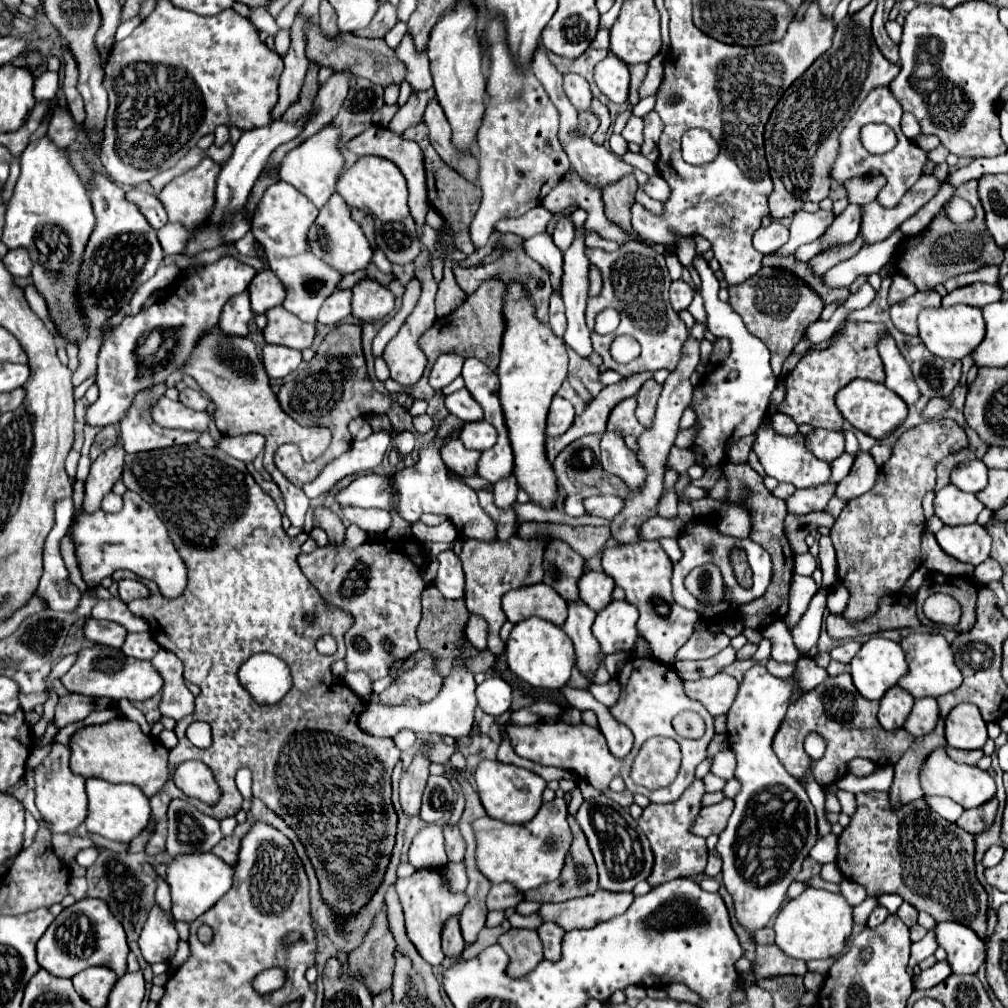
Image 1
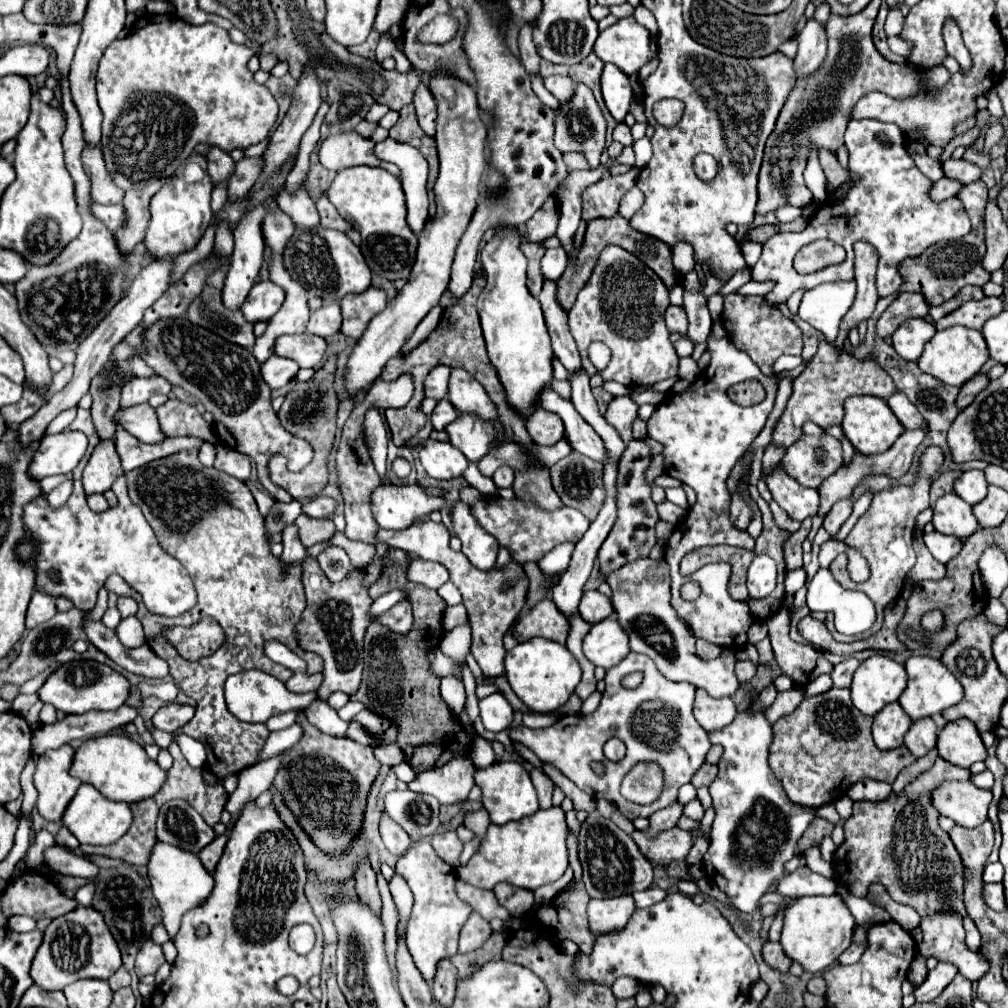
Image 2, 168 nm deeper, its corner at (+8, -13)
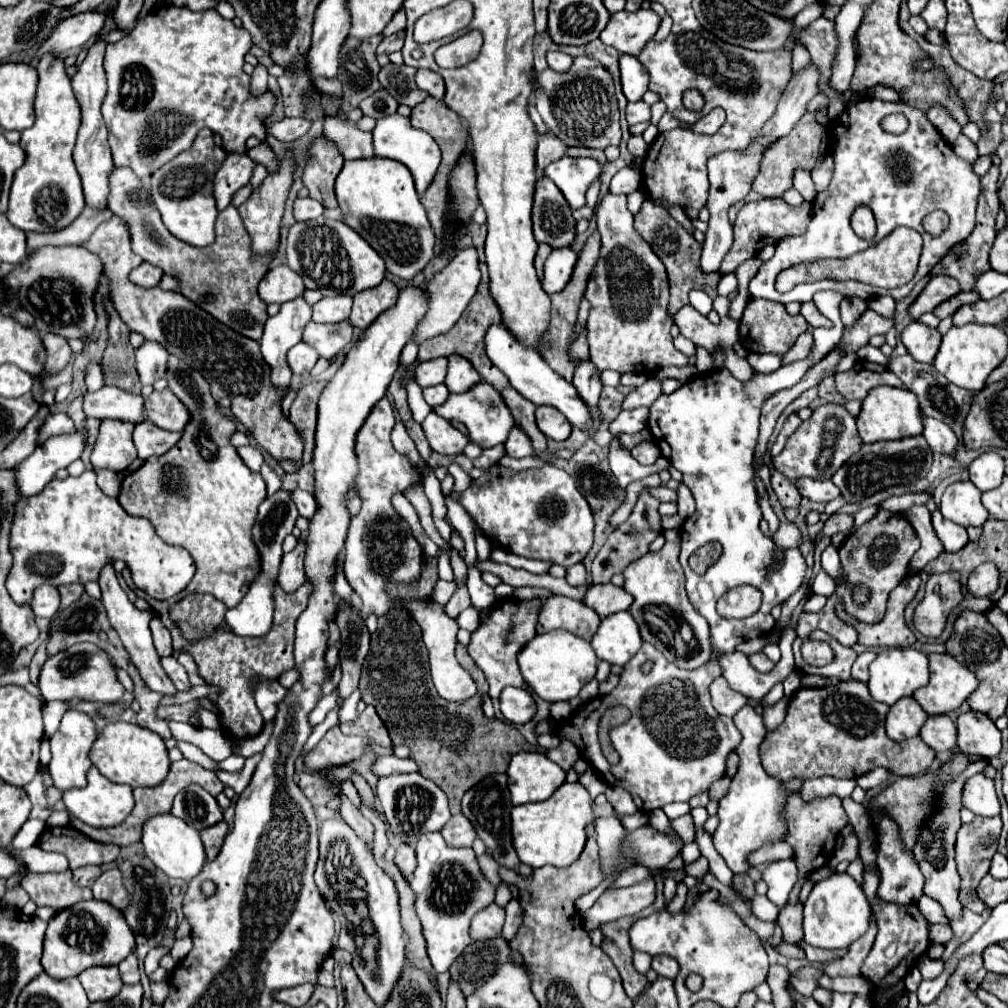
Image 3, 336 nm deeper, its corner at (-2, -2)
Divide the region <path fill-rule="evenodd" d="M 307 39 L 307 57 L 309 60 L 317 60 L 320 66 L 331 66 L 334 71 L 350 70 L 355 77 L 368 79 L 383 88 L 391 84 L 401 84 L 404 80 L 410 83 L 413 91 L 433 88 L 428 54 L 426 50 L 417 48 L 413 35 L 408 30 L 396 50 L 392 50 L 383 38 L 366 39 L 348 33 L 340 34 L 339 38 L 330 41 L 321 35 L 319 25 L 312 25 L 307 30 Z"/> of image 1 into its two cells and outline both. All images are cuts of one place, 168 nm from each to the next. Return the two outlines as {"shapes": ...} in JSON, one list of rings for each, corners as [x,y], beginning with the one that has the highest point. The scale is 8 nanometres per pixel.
{"shapes":[[[[312,25],[307,30],[307,39],[307,57],[309,60],[317,60],[320,66],[331,66],[334,71],[350,70],[355,77],[368,79],[383,88],[391,84],[401,84],[405,80],[407,68],[404,62],[396,58],[395,50],[392,50],[383,38],[366,39],[343,33],[339,38],[330,41],[321,35],[319,25]]],[[[410,31],[401,38],[396,46],[396,58],[404,62],[407,68],[405,81],[410,83],[413,91],[423,91],[433,88],[433,80],[429,67],[429,57],[426,50],[419,50],[414,44],[413,35]]]]}

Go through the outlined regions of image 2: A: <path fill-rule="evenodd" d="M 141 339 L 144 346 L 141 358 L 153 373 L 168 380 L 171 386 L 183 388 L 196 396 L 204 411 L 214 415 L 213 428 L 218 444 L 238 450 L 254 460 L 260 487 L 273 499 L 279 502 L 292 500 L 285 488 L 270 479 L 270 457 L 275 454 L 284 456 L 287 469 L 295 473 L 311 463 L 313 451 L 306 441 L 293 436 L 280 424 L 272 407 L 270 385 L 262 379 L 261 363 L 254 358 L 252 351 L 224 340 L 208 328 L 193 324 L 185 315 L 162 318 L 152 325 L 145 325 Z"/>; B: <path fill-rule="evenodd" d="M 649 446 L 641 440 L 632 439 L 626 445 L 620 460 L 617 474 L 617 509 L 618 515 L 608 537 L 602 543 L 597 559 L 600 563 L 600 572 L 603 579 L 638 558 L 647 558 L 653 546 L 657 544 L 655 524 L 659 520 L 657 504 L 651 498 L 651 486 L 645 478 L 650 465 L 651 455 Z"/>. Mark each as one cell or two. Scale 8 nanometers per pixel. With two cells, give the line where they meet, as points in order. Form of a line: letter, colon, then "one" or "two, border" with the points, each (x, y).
A: one
B: one

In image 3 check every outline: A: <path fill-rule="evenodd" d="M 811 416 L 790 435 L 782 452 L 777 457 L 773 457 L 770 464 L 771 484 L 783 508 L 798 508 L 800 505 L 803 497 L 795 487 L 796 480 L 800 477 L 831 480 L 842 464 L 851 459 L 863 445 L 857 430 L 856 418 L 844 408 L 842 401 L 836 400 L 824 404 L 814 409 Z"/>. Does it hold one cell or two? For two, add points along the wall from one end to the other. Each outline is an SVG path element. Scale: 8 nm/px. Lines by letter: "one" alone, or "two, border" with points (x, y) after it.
A: two, border (771, 468), (775, 467), (780, 470), (794, 482)

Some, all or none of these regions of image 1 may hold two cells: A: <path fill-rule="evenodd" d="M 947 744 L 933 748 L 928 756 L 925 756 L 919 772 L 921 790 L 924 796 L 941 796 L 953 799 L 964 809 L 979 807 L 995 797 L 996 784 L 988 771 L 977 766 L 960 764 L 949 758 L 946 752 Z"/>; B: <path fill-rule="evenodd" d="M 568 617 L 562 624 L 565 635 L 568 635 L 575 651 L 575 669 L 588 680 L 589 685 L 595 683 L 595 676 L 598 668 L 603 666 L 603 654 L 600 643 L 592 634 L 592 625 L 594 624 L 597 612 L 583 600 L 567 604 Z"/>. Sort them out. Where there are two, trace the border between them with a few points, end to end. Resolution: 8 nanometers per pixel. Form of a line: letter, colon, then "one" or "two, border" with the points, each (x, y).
A: one
B: one

